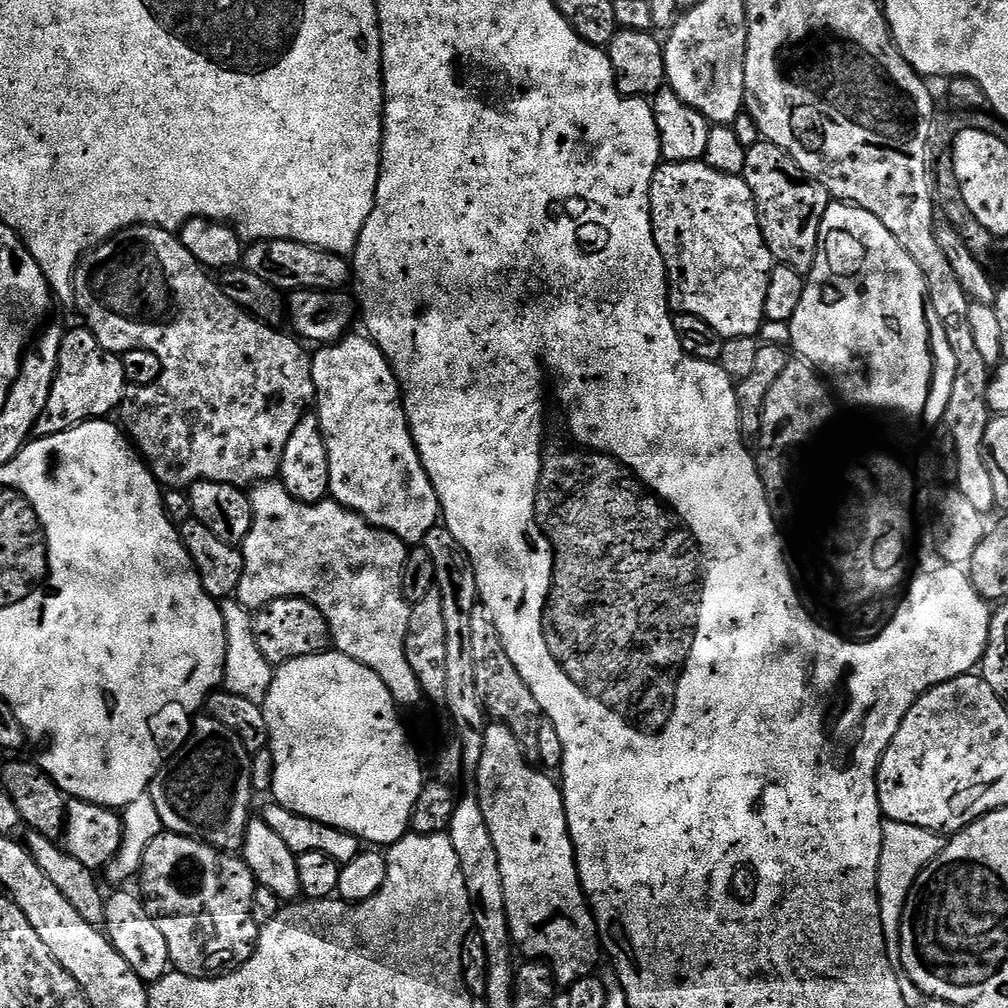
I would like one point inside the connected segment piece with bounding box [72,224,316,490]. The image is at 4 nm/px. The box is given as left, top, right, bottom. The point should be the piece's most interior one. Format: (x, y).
(231, 390)

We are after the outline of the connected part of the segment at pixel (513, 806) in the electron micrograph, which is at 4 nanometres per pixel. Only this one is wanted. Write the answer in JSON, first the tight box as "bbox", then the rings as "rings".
{"bbox":[474,723,602,986],"rings":[[[489,723],[485,730],[482,762],[474,769],[475,791],[486,826],[490,826],[490,838],[494,838],[494,850],[498,850],[512,943],[519,951],[521,948],[525,952],[525,957],[549,964],[557,981],[567,986],[578,982],[578,978],[593,975],[595,968],[592,967],[602,956],[602,945],[596,931],[596,919],[592,917],[592,909],[588,907],[576,869],[576,851],[568,833],[561,785],[557,781],[555,784],[547,771],[539,767],[531,768],[527,763],[531,764],[510,729],[504,724]]]}

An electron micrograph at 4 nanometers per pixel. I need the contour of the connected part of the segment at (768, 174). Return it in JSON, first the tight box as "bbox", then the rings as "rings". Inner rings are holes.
{"bbox":[743,142,830,274],"rings":[[[767,142],[756,143],[748,149],[743,177],[754,194],[760,229],[773,261],[776,264],[790,266],[801,274],[811,272],[816,257],[816,243],[822,226],[822,218],[828,213],[830,203],[828,191],[818,182],[811,180],[781,148]]]}

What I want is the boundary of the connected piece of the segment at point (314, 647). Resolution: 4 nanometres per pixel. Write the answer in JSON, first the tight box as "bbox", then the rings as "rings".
{"bbox":[254,596,332,666],"rings":[[[296,596],[275,600],[259,609],[254,616],[254,638],[258,642],[258,650],[262,650],[266,657],[266,662],[274,666],[285,664],[294,658],[327,652],[332,644],[332,635],[322,610],[318,610],[318,606],[310,601],[300,600]]]}

